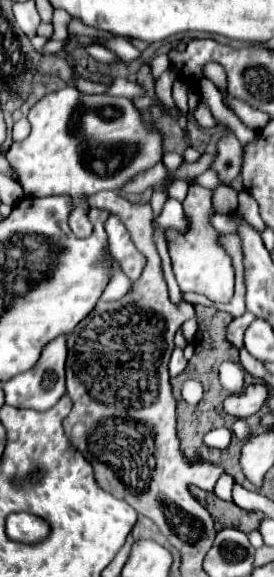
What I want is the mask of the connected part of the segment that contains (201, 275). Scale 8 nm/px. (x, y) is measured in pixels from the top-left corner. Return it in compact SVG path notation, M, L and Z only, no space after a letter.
M189 185L187 197L183 201L183 211L185 211L185 217L189 219L189 227L185 231L165 229L165 241L171 253L173 273L181 291L201 293L217 303L231 301L233 285L235 285L235 269L233 269L231 257L227 255L225 247L219 241L221 233L217 233L209 223L209 219L215 215L213 191L201 185Z

